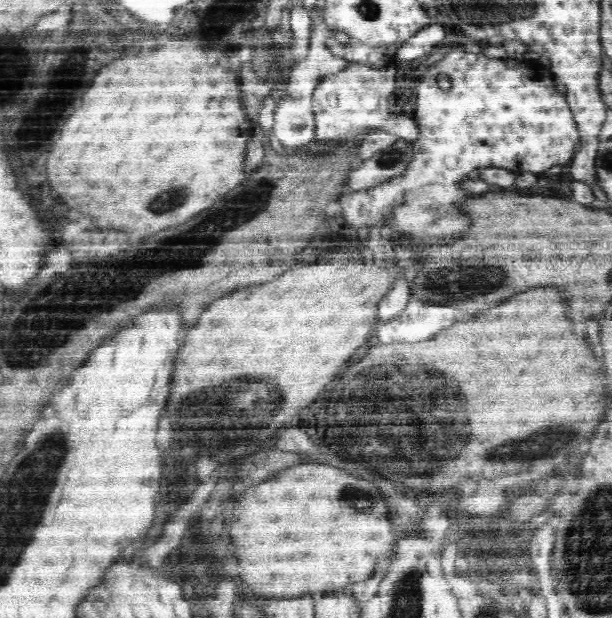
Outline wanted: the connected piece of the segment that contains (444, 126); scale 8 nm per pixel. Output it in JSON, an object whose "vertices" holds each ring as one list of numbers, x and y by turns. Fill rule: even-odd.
{"vertices":[[463,49,444,53,443,61,439,60,429,69,429,73,423,77,423,81,419,83,419,89,417,89,415,111,413,111,413,121,415,121,417,131,415,137,409,142,411,155,408,164,405,164,400,172,382,179,377,185,356,192,343,191,343,193,339,195,337,201,341,205,343,219,349,223,349,227,351,227,353,231,359,231,361,227,365,227,365,229,389,227,389,229,395,231,401,239,405,239,405,241,409,241,411,245,417,245,417,247,419,247,419,245,423,245,423,247,433,247,433,245,455,243,455,241,459,241,459,239,471,229,471,225,473,225,473,217,471,217,469,213,463,213,463,211,465,211,465,205,459,203,459,201,467,201,469,197,473,197,473,192,465,186,465,183,470,180,469,173,475,171,477,167,503,167,508,170,511,169,513,173,515,173,515,171,531,171,537,174,544,173,553,165,559,163,568,168,569,161,571,161,571,157,579,143,576,125,566,94,558,92,557,88,555,88,556,85,555,81,553,81,553,77,549,77,551,74,547,73,547,70,541,71,541,69,535,61,513,59,513,57,507,57,507,55,505,55,505,59,487,59,487,57,483,57,483,55,479,54,475,57,475,53,467,53,467,51,463,51],[437,73,439,73,439,75,447,73,447,75,451,77,449,89,437,89]]}

